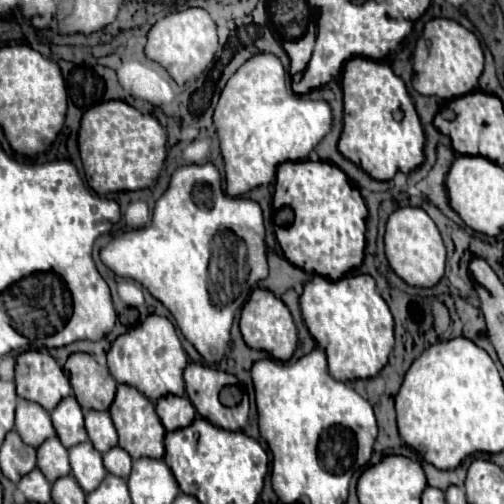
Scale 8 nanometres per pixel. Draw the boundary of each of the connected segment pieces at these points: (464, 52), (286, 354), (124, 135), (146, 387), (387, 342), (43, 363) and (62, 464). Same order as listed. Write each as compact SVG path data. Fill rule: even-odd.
M433 18L423 26L423 32L413 52L413 88L425 96L439 96L451 100L469 94L477 88L483 72L483 50L477 36L461 24L447 18Z
M255 288L253 294L249 296L249 302L241 308L239 328L241 328L245 344L253 350L263 350L281 362L287 362L295 352L297 328L291 318L291 312L275 294L271 294L265 288Z
M109 100L83 114L79 128L79 152L87 184L97 194L143 190L155 184L163 168L167 156L167 132L151 114L141 114L121 100Z
M151 314L139 326L117 336L107 352L107 364L111 376L119 384L129 384L141 390L141 394L145 394L151 402L157 402L165 394L185 394L183 370L187 366L187 354L177 338L175 326L165 316Z
M369 274L343 276L339 280L313 276L305 282L299 304L309 334L327 354L327 370L333 378L341 382L371 378L387 364L395 340L393 316Z
M27 350L17 356L15 366L17 394L53 412L59 400L71 394L71 384L61 366L45 352Z
M47 438L37 448L37 466L49 482L55 482L57 478L67 476L71 472L67 448L59 442L59 438Z

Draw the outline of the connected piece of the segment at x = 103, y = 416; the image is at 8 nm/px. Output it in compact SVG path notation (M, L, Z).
M87 410L85 412L85 430L91 440L91 444L103 454L109 448L117 446L117 430L111 422L109 412L97 412L97 410Z

